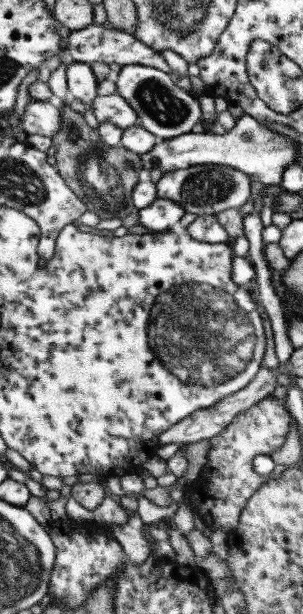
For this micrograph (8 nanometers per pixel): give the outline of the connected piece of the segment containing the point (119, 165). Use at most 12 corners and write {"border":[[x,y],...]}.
{"border":[[62,114],[57,169],[104,220],[136,211],[141,154]]}

